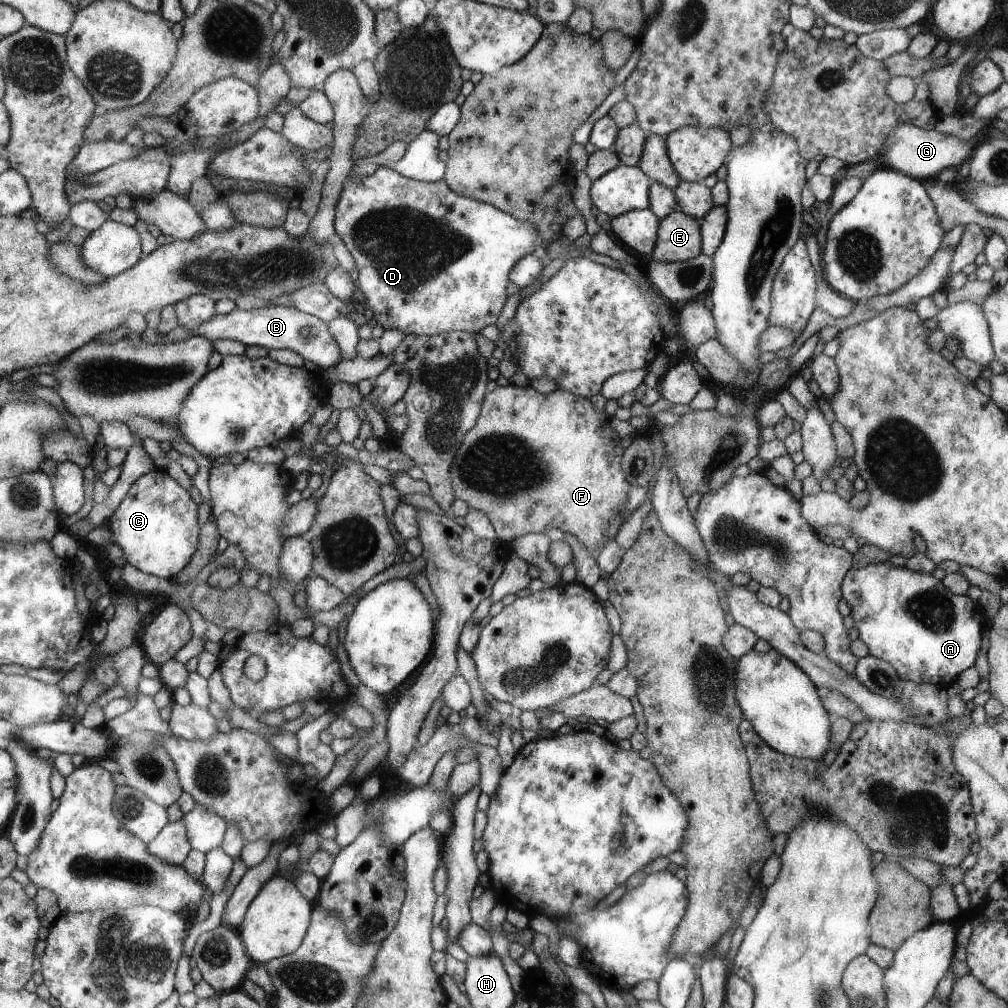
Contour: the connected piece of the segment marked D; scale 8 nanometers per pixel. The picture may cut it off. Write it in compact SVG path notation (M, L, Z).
M379 166L373 174L362 177L362 180L358 180L356 175L353 177L351 175L346 176L345 186L342 186L342 194L337 201L338 204L334 208L336 238L341 239L354 257L356 270L359 274L356 280L358 288L365 296L366 306L372 309L373 316L379 320L384 330L386 328L400 328L408 335L439 335L452 331L468 332L473 335L481 333L489 324L496 324L498 316L502 314L502 308L504 308L506 298L509 295L506 294L508 274L511 274L511 270L528 254L540 254L535 248L538 235L530 224L512 218L511 214L501 211L499 207L456 194L444 180L440 182L417 181L416 179L408 179L392 168Z

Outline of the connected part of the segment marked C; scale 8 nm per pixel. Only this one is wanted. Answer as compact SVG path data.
M162 468L139 477L105 525L112 532L113 542L122 548L128 564L146 574L171 580L190 562L200 534L194 500Z

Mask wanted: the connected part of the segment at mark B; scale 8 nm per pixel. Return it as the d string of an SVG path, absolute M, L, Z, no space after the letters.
M283 305L260 307L254 310L235 308L226 315L216 314L210 320L189 329L194 336L207 338L211 343L215 340L230 339L244 344L244 346L264 346L264 348L288 348L310 360L318 366L320 373L329 366L336 367L343 360L340 347L332 334L328 323L322 322L316 316Z

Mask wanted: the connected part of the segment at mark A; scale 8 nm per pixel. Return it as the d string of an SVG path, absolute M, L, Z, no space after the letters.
M890 561L852 566L844 577L842 594L850 607L859 639L868 646L870 655L891 663L902 682L934 684L946 689L965 669L975 666L987 622L983 611L968 595L952 594L947 585L932 573L913 571L906 566L898 567Z

